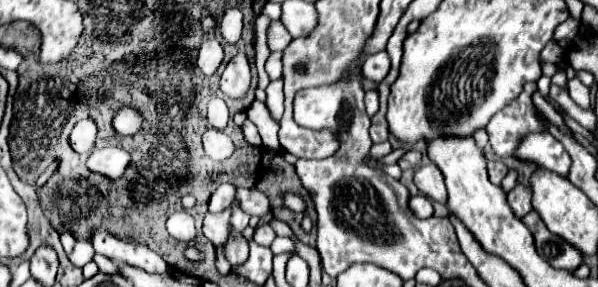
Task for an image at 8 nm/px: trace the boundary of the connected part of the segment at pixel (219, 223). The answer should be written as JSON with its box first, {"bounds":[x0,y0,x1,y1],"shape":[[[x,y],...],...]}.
{"bounds":[202,205,231,246],"shape":[[[231,205],[220,214],[206,213],[203,220],[202,232],[215,246],[227,240],[231,214]]]}

